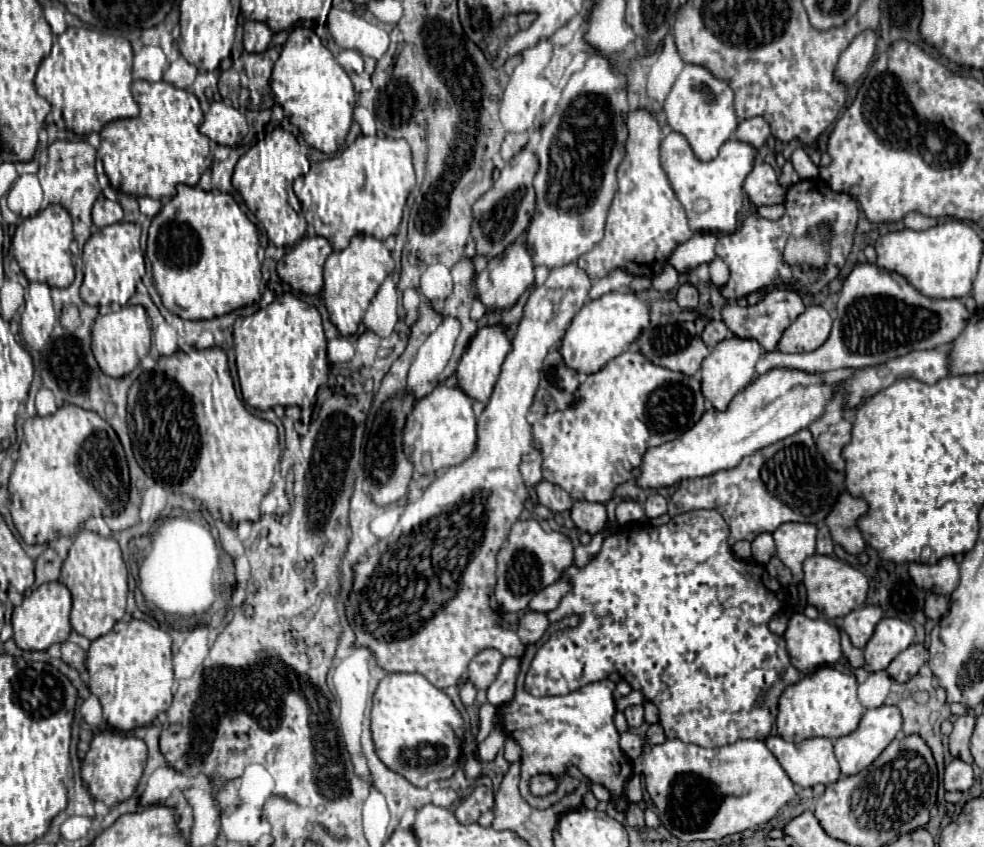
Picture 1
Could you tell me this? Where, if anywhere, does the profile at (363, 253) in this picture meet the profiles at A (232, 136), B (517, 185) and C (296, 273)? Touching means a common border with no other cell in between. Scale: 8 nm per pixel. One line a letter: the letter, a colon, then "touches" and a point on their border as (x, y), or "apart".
A: apart
B: apart
C: touches (323, 271)

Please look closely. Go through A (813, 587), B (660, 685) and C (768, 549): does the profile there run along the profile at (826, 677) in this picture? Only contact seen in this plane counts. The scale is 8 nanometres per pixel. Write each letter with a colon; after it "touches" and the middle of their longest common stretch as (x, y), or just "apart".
A: apart
B: touches (780, 696)
C: apart

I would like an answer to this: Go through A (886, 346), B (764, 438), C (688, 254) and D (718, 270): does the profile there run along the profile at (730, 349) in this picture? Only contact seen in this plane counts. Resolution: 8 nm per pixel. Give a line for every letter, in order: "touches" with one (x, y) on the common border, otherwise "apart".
A: touches (756, 363)
B: touches (732, 398)
C: apart
D: apart

